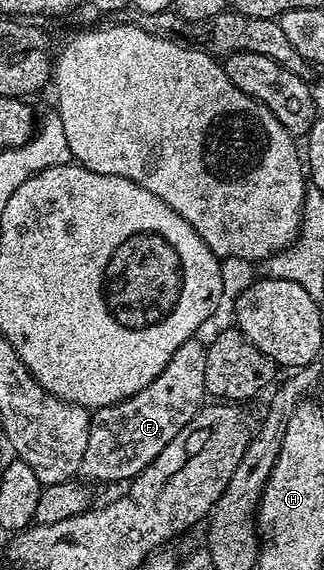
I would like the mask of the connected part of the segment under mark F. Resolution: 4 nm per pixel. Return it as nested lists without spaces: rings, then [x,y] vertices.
[[[196,336],[189,338],[171,356],[167,368],[151,380],[139,392],[135,392],[130,398],[124,398],[121,402],[114,402],[112,406],[98,406],[92,411],[89,420],[89,431],[87,432],[87,452],[83,452],[81,461],[80,477],[85,480],[94,478],[97,482],[122,482],[128,483],[175,440],[175,436],[187,423],[201,411],[203,403],[207,398],[205,389],[205,377],[207,376],[207,346],[200,342]]]

